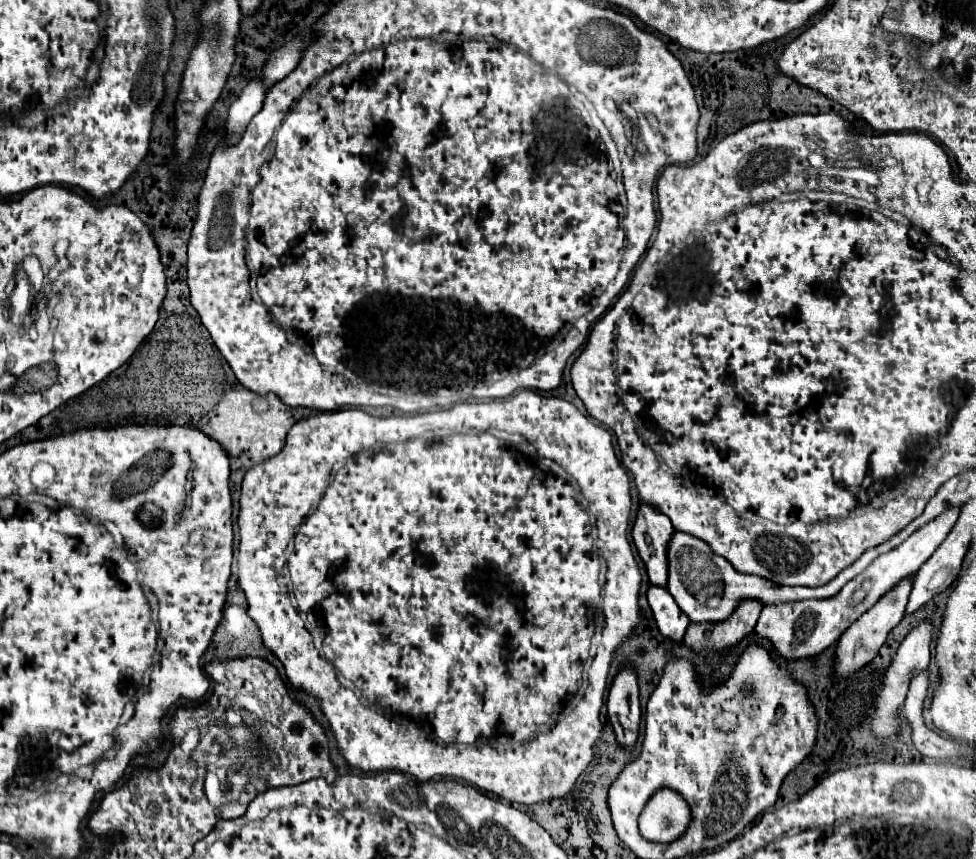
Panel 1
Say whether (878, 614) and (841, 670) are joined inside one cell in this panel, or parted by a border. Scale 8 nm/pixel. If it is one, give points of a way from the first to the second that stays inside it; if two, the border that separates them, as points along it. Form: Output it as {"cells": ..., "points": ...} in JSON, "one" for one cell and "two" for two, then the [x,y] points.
{"cells":"one","points":[[851,645]]}

